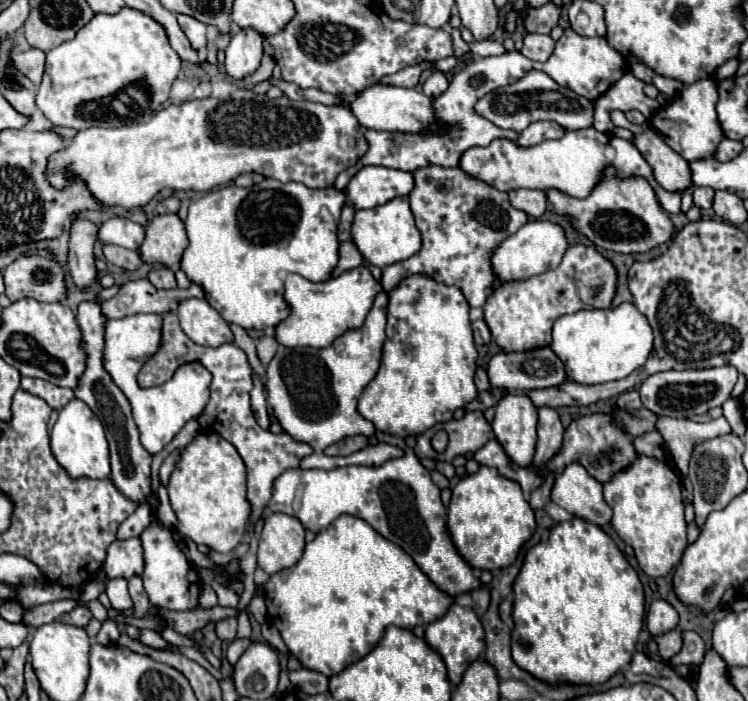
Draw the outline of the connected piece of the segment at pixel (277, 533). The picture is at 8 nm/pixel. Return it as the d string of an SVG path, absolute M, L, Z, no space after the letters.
M272 513L258 541L258 567L268 575L298 563L304 551L304 527L286 513Z

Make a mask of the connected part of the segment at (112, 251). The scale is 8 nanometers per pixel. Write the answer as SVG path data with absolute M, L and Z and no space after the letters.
M104 245L104 257L106 257L106 261L110 261L116 267L122 267L126 271L134 271L142 265L138 251L130 251L130 249L124 249L118 245Z

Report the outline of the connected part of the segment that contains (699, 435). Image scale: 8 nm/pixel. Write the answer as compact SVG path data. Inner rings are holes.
M660 415L656 419L656 431L668 443L674 471L680 477L688 473L688 461L690 461L694 445L702 443L704 439L712 439L716 435L732 433L724 417L714 419L710 423L694 423L690 419L670 419L670 417L660 417Z

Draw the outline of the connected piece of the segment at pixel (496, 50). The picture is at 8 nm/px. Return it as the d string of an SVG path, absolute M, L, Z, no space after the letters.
M492 39L472 41L472 43L468 43L468 47L470 47L470 51L472 51L476 57L488 57L488 55L502 55L502 53L504 53L502 43L492 41Z

